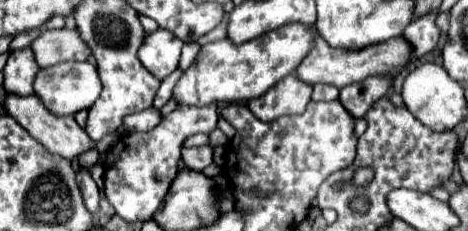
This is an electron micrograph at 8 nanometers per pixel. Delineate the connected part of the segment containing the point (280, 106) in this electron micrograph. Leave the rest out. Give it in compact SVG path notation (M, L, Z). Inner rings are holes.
M294 74L284 78L284 82L276 82L264 98L254 98L248 102L250 112L262 120L262 122L272 122L280 116L294 116L302 114L306 110L306 104L310 102L312 86L306 82L300 82Z

